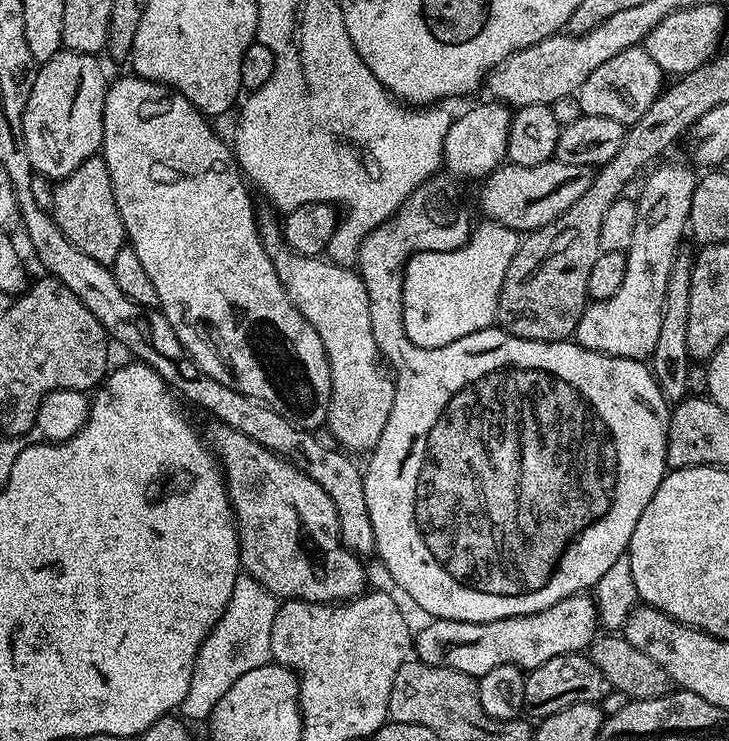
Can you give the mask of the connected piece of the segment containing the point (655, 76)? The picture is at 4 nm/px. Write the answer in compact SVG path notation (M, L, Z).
M643 46L622 50L622 54L610 58L610 62L602 62L602 66L598 66L598 70L594 70L594 74L590 74L586 82L582 82L578 93L580 111L585 116L614 118L618 123L630 126L638 122L638 118L642 118L646 110L650 110L652 103L660 95L665 80L665 73L660 71L658 62L650 58Z

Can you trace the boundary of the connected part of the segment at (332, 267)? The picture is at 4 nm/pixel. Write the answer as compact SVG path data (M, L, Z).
M261 211L258 216L258 231L260 241L278 274L278 278L284 287L284 293L290 298L290 302L318 330L318 338L322 338L322 346L328 355L330 366L330 382L332 383L332 397L328 407L327 431L332 431L335 443L341 449L349 453L371 453L376 443L382 438L382 432L386 430L386 422L390 418L390 410L394 406L394 394L396 382L391 371L384 369L385 361L378 342L374 338L374 326L370 326L370 298L363 280L351 267L337 264L328 258L320 256L300 256L284 241L284 230L279 219L271 216L271 211Z

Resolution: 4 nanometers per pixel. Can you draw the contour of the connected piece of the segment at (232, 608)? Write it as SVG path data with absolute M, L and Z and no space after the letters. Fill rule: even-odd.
M241 574L234 582L234 594L212 633L200 643L198 658L194 662L194 674L190 678L190 690L180 703L179 715L185 721L207 721L214 706L242 674L258 670L258 666L272 660L270 650L270 630L274 630L274 614L278 607L277 597L265 590L253 576Z

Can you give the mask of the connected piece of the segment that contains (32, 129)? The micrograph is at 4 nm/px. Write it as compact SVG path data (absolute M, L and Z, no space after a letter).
M61 50L37 67L32 78L30 98L24 111L24 135L26 154L32 163L33 173L45 176L52 182L65 180L82 162L97 155L104 146L104 99L108 84L95 55L86 52Z

